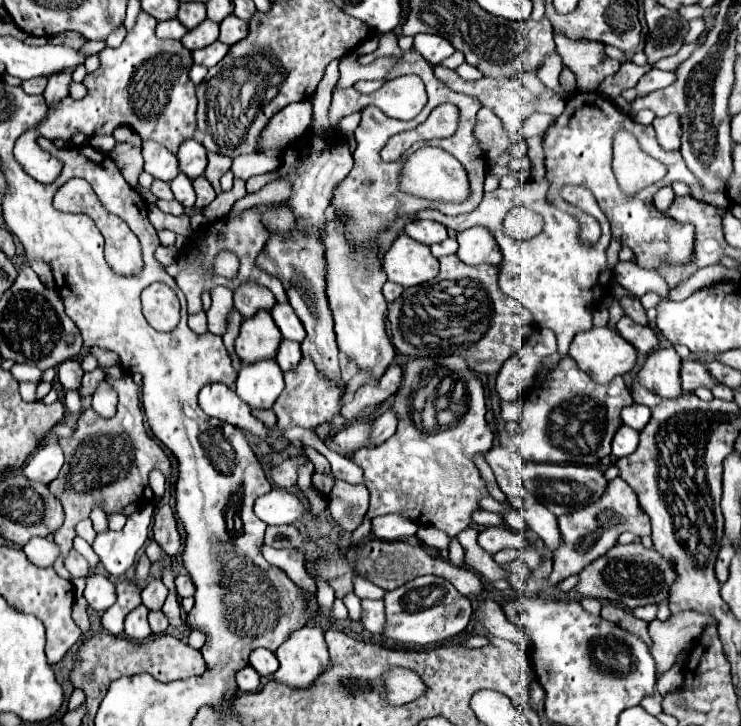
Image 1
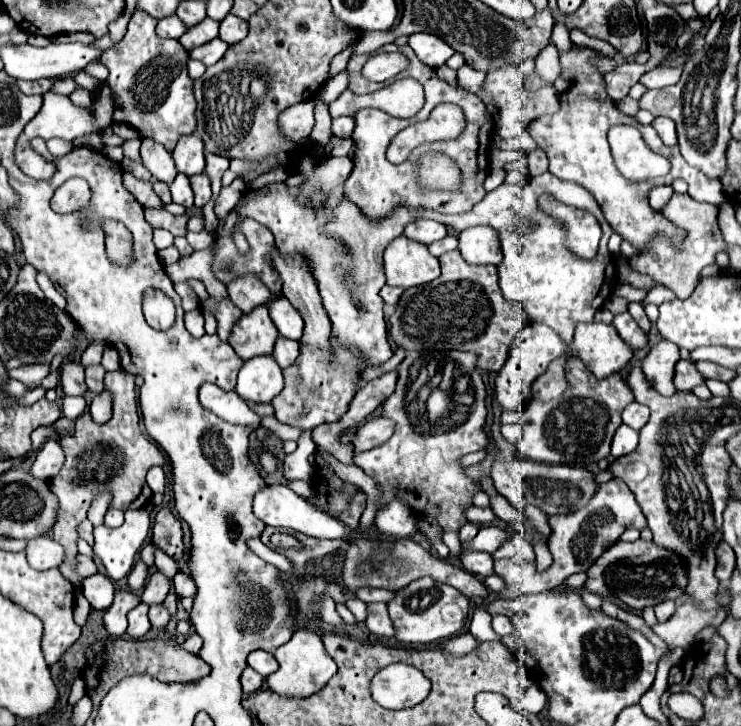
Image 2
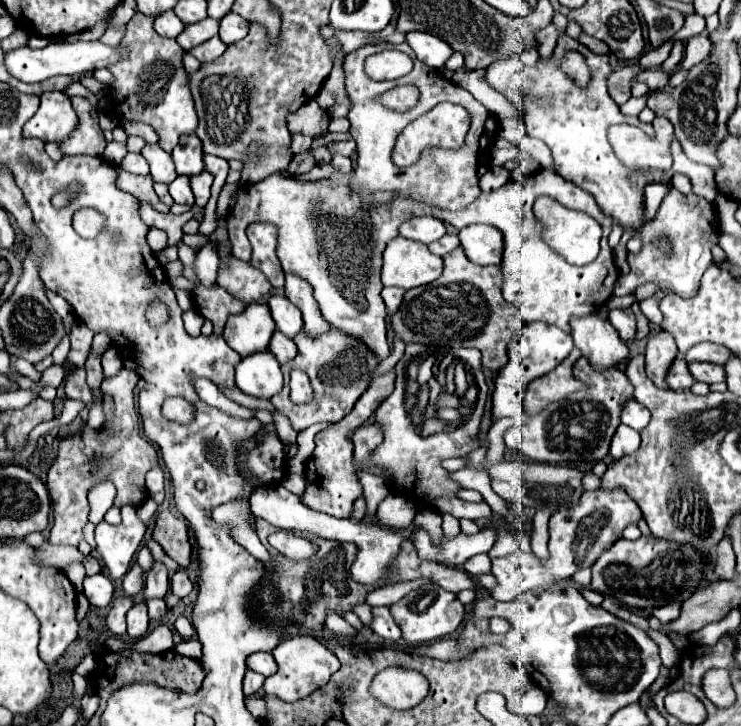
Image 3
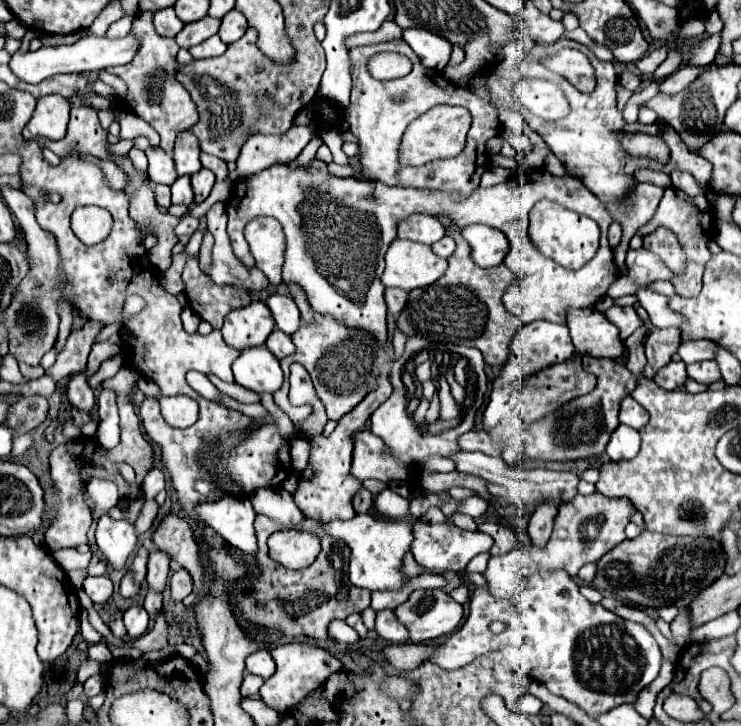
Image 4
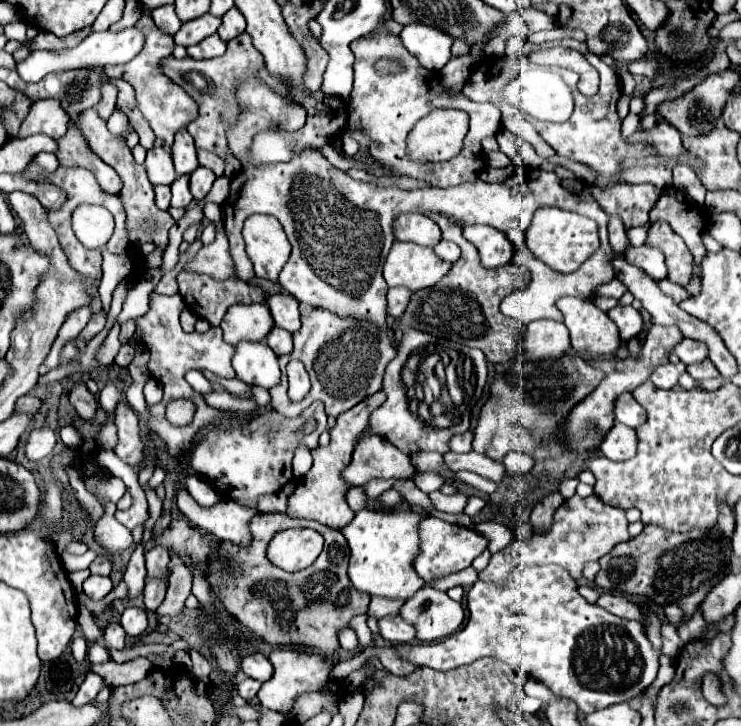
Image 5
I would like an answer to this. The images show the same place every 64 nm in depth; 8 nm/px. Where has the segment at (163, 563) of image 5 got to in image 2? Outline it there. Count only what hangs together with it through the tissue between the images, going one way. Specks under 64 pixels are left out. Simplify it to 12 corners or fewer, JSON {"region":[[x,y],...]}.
{"region":[[162,572],[148,578],[142,602],[162,604],[170,584]]}

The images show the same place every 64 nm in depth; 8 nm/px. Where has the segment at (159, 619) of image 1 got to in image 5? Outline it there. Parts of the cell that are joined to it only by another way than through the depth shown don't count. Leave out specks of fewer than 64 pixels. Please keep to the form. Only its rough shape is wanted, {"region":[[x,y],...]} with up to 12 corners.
{"region":[[166,576],[146,580],[144,606],[156,612],[166,596]]}

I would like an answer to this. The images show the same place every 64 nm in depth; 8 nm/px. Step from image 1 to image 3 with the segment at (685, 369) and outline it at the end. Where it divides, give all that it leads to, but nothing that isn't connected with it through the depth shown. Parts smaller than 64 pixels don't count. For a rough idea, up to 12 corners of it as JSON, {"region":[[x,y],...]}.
{"region":[[674,360],[666,382],[672,390],[688,390],[696,378],[686,360]]}

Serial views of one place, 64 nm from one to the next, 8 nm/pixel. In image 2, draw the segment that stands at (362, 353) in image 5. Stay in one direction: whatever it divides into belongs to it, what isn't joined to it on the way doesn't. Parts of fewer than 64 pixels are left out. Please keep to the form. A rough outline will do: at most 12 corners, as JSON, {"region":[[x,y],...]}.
{"region":[[302,346],[272,400],[278,422],[338,422],[364,360]]}

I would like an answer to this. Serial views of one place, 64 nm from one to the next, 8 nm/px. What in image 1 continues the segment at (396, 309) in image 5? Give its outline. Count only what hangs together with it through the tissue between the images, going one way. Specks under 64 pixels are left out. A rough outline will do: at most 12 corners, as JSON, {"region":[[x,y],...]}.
{"region":[[386,282],[382,294],[388,302],[394,302],[404,288],[394,282]]}

